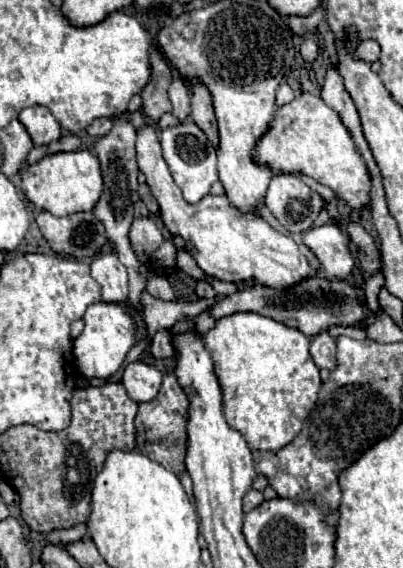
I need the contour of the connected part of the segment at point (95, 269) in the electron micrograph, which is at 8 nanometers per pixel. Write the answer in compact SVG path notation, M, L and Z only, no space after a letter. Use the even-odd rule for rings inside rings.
M100 254L92 260L92 278L102 286L104 302L128 300L128 272L116 254Z

